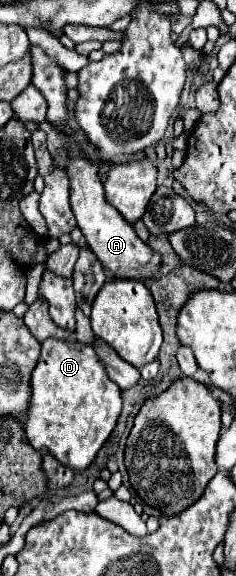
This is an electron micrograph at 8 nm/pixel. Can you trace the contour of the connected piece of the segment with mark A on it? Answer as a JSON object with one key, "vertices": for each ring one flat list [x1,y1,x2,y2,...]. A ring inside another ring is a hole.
{"vertices":[[70,147,68,153,70,153,70,161,66,163,66,169,68,169,68,175,72,179,72,185,70,185,72,187,70,189,72,191,70,193,72,211,76,213,78,227,84,233,92,253,116,277,136,279,136,281,146,281,146,279,156,277,160,273,160,267,162,267,162,255,158,251,154,251,152,247,148,247,136,235,134,227,104,199,102,181,98,177,98,165,80,157,80,151,74,147]]}

